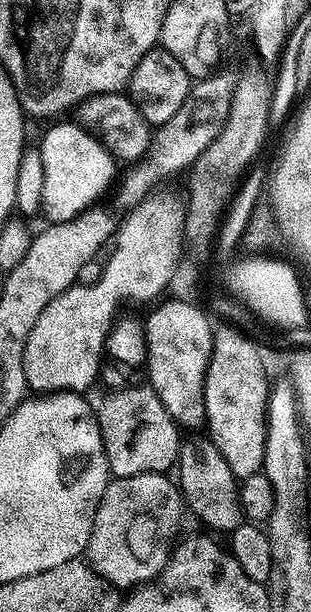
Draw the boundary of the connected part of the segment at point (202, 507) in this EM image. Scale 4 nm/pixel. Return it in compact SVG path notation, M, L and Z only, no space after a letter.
M190 433L181 440L176 464L176 486L182 493L182 502L211 532L229 533L243 518L242 508L238 505L236 476L228 469L228 461L220 457L220 449L202 433Z

